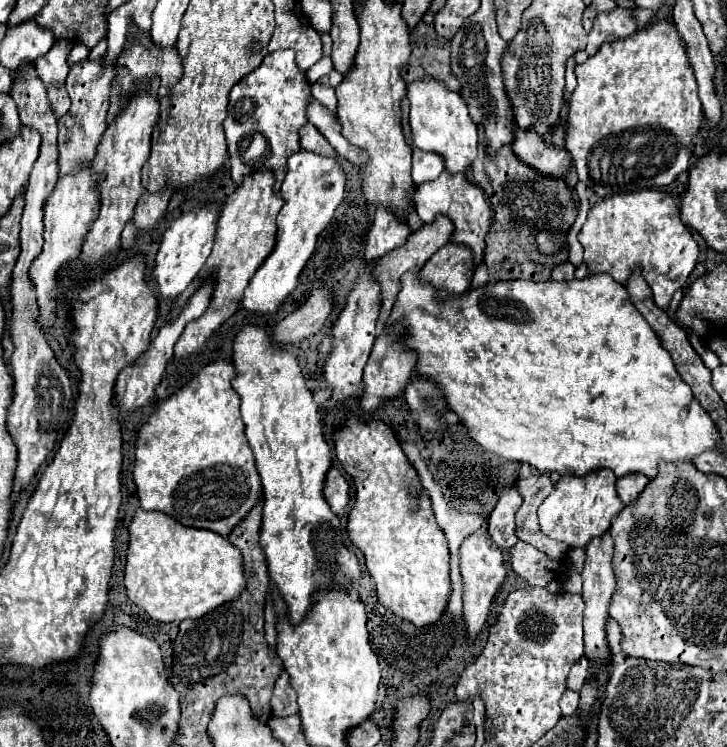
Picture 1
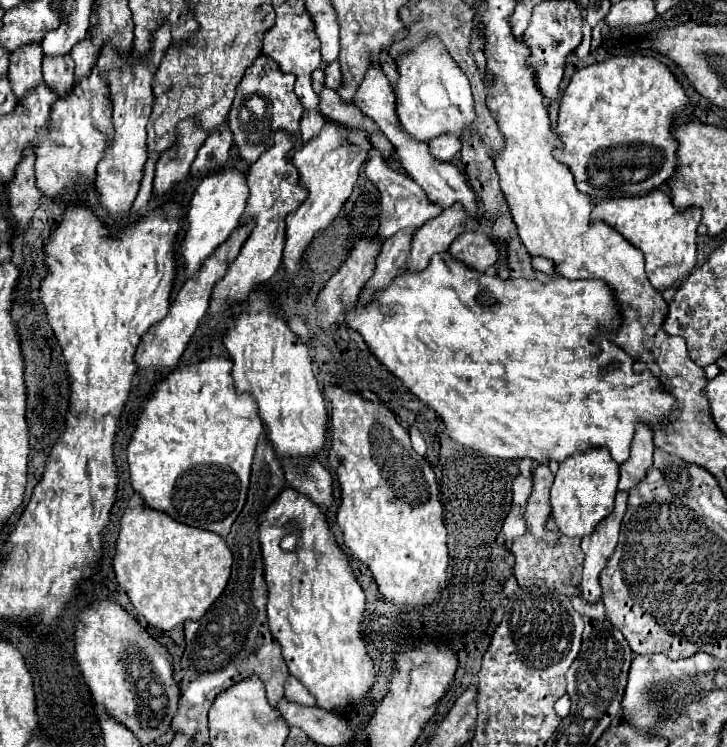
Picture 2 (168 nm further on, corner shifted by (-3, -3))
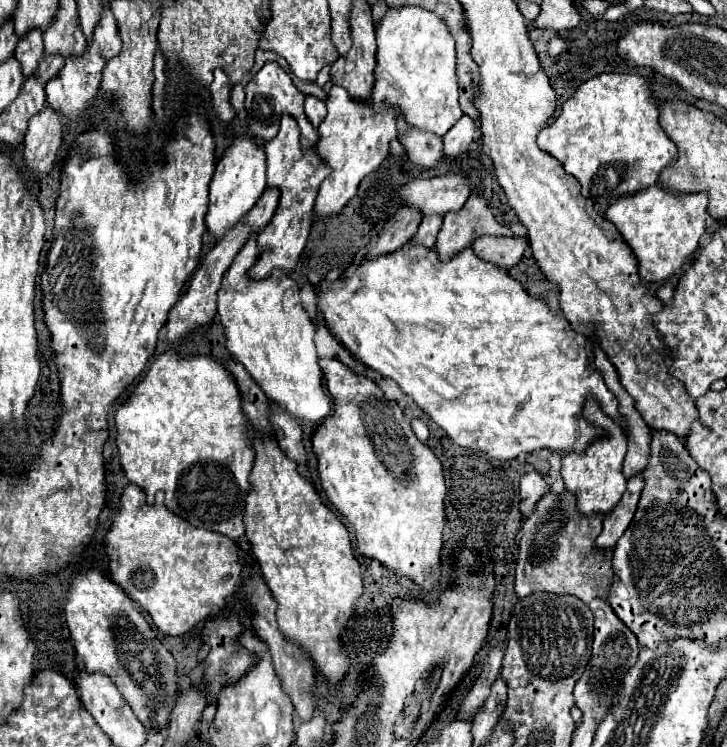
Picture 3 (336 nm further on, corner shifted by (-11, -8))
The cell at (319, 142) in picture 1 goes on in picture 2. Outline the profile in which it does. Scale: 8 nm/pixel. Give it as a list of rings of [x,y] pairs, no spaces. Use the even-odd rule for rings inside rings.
[[[304,110],[302,114],[302,122],[300,122],[300,134],[302,134],[302,142],[306,144],[308,140],[312,140],[320,128],[324,126],[324,118],[320,112],[314,112],[314,110]]]

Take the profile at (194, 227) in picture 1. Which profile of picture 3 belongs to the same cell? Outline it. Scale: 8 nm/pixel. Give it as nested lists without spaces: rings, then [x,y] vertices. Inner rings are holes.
[[[236,139],[224,157],[216,165],[216,173],[210,181],[210,205],[206,213],[206,227],[214,241],[222,241],[230,229],[234,229],[242,217],[256,205],[266,189],[266,159],[264,149],[248,139]]]

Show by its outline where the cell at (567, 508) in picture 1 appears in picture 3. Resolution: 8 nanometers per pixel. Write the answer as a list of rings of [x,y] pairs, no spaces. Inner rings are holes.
[[[588,403],[588,419],[594,423],[600,423],[612,439],[604,439],[604,443],[592,443],[584,455],[566,455],[562,457],[562,479],[566,491],[570,491],[576,497],[576,511],[582,517],[590,517],[596,513],[610,513],[616,503],[622,499],[622,493],[626,489],[626,479],[622,475],[622,463],[628,451],[628,439],[626,435],[612,423],[612,419],[606,419],[606,415],[596,407],[596,403]]]

